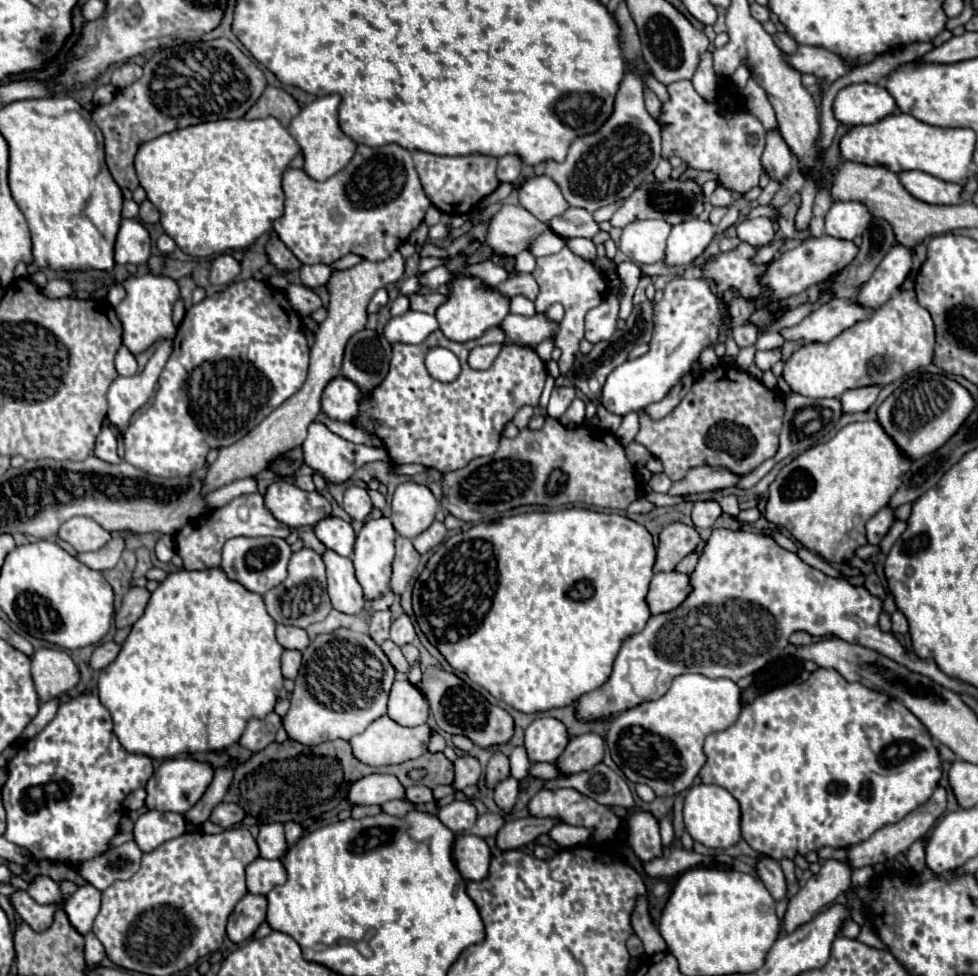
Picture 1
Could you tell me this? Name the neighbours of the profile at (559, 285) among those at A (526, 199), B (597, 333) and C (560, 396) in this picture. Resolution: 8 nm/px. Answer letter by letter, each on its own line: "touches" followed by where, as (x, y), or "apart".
A: apart
B: touches (589, 310)
C: touches (563, 385)

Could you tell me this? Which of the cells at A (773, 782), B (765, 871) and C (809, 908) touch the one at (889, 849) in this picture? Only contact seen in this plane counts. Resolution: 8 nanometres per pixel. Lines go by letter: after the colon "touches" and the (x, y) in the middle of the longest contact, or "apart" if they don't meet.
A: touches (879, 828)
B: apart
C: touches (841, 860)

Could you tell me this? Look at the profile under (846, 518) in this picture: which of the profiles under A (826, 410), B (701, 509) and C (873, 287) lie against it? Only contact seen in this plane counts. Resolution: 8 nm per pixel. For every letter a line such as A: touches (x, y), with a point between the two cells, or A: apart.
A: touches (812, 446)
B: apart
C: apart

